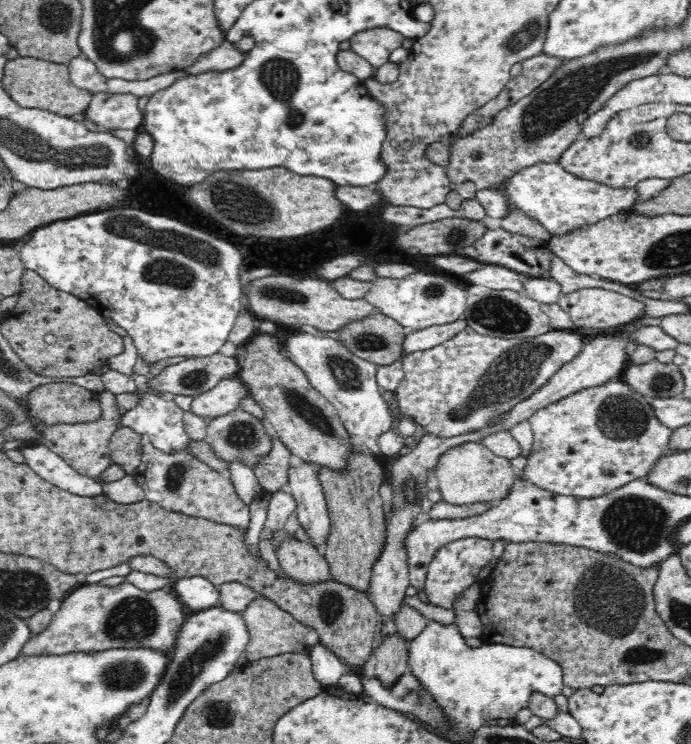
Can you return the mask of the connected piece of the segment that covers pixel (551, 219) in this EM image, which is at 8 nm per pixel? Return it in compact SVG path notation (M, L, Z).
M558 163L534 164L518 172L506 184L510 198L500 188L477 190L475 199L484 207L488 216L501 217L509 211L509 204L514 203L518 210L526 211L526 215L538 219L551 235L559 235L573 231L574 227L584 227L588 223L616 214L621 210L631 208L635 204L636 191L634 188L610 188L592 180L582 180Z

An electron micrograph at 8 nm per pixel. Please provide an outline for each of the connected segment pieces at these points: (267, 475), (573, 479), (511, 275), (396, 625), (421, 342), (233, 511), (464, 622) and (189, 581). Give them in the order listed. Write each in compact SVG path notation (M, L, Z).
M273 438L273 450L269 456L260 459L262 464L254 468L262 489L272 493L282 490L288 484L291 451L278 438Z
M621 378L582 388L559 398L534 412L528 422L532 425L534 445L522 475L547 491L583 499L596 498L630 481L643 480L658 458L666 452L673 432L654 416L650 398L633 392Z
M485 265L484 268L463 276L468 285L484 285L492 290L508 289L513 291L523 288L523 277L519 272L500 265Z
M402 606L398 610L398 614L394 616L394 622L386 622L380 629L380 635L392 634L392 632L399 634L403 639L414 640L415 637L420 636L430 620L422 615L414 607Z
M464 319L457 322L432 326L419 332L411 332L405 337L402 344L402 357L414 354L414 352L426 351L435 348L436 346L445 344L452 338L455 338L459 333L462 333L468 327Z
M147 436L141 437L141 446L142 462L134 478L141 483L146 500L158 503L168 511L228 524L238 530L248 529L250 507L237 497L230 479L224 478L221 473L192 454L160 452L147 440Z
M476 582L468 589L462 590L453 600L451 609L455 617L453 624L466 636L480 636L482 632L482 623L477 608L482 596L481 583Z
M202 576L178 579L174 584L173 592L188 615L218 607L221 604L217 586Z

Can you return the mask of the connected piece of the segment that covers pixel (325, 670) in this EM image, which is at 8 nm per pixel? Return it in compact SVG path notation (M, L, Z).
M318 642L310 652L313 675L324 686L338 685L338 680L348 674L346 665L334 656L321 642Z

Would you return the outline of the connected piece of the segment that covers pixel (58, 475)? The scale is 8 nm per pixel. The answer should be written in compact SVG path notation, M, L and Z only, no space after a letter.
M38 443L22 451L26 464L54 486L78 496L95 497L103 494L100 480L80 474L45 445Z

